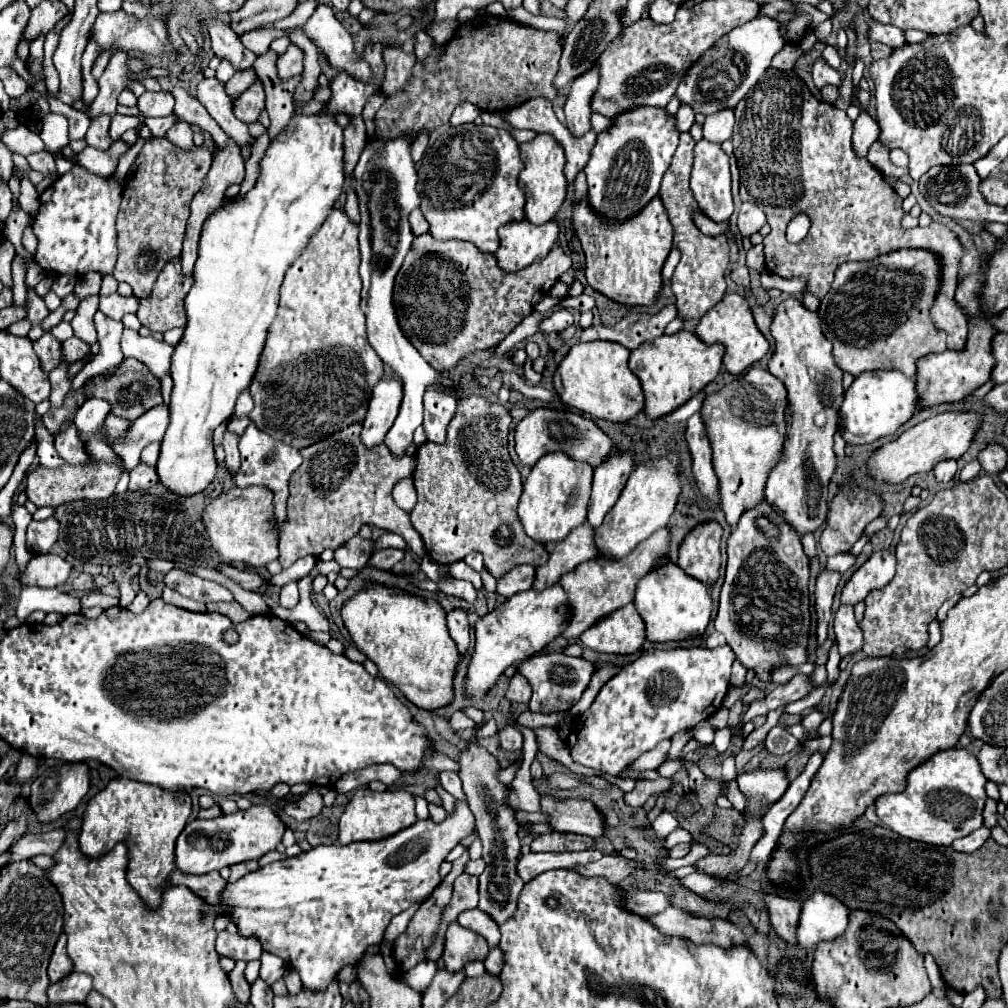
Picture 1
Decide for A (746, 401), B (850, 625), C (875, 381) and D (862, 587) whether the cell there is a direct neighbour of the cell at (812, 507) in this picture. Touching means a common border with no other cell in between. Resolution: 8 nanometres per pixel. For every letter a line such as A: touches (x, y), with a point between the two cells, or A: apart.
A: touches (785, 432)
B: apart
C: touches (840, 407)
D: apart

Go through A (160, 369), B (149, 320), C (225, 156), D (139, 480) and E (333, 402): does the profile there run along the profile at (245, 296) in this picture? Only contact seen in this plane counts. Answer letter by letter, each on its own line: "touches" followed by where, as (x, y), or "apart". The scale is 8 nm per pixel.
A: touches (171, 358)
B: touches (184, 299)
C: touches (201, 236)
D: touches (156, 474)
E: touches (279, 294)

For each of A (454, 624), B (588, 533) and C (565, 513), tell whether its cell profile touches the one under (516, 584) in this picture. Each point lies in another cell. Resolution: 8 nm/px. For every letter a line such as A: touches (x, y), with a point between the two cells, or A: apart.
A: apart
B: touches (534, 577)
C: apart

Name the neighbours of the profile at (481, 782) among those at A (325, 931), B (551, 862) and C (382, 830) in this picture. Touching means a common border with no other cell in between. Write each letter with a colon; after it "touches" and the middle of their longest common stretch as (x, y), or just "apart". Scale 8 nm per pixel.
A: touches (472, 813)
B: touches (516, 869)
C: apart

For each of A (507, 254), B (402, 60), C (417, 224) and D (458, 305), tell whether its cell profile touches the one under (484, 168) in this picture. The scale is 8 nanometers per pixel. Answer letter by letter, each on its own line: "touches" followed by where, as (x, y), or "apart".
A: touches (498, 233)
B: apart
C: touches (424, 218)
D: touches (460, 240)

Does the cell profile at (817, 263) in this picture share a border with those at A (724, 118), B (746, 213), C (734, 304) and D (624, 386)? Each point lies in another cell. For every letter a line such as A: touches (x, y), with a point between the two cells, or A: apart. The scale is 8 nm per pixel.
A: touches (734, 124)
B: touches (758, 208)
C: apart
D: apart

